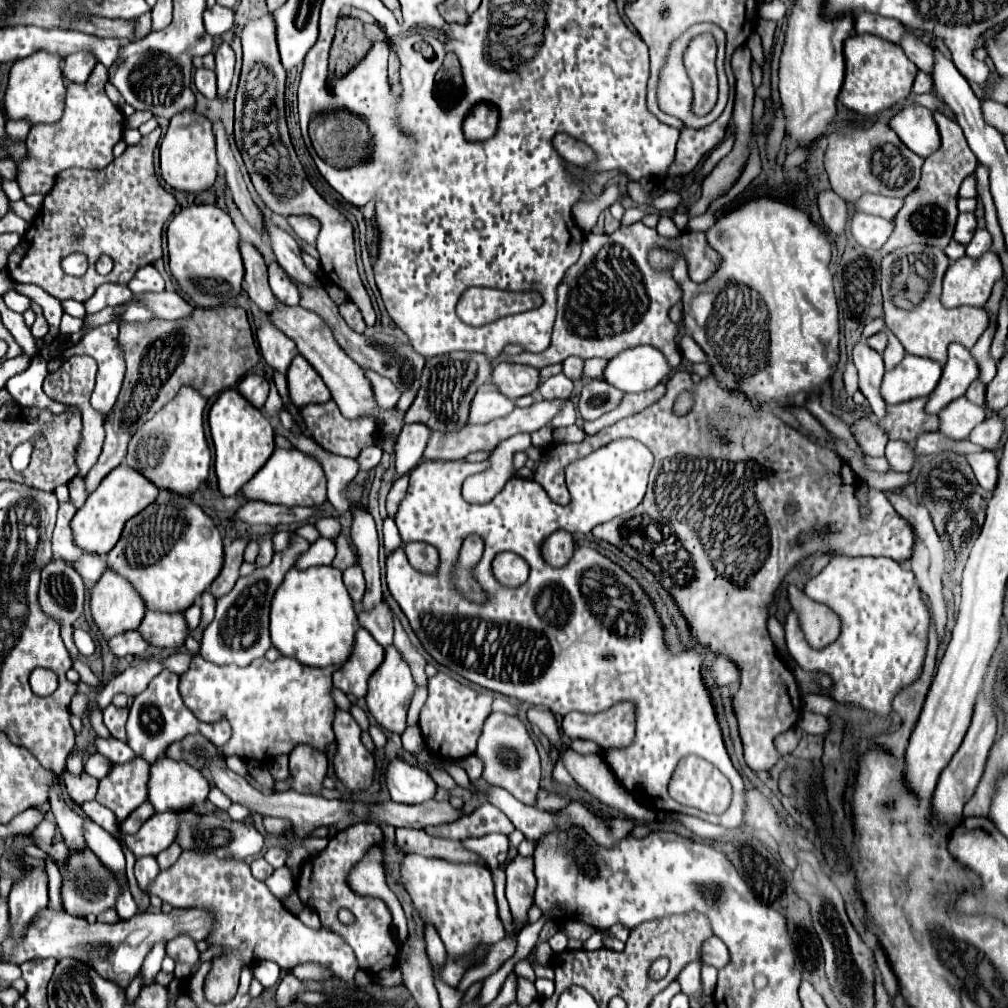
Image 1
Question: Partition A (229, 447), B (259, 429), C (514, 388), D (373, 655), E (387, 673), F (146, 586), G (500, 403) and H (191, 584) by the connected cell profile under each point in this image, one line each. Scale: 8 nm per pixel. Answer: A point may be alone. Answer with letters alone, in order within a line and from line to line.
A B
C
D
E
F H
G

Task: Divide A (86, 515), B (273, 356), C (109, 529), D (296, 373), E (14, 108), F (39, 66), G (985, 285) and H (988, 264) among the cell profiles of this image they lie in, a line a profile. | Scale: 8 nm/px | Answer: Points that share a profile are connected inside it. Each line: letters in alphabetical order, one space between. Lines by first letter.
A C
B
D
E F
G H

